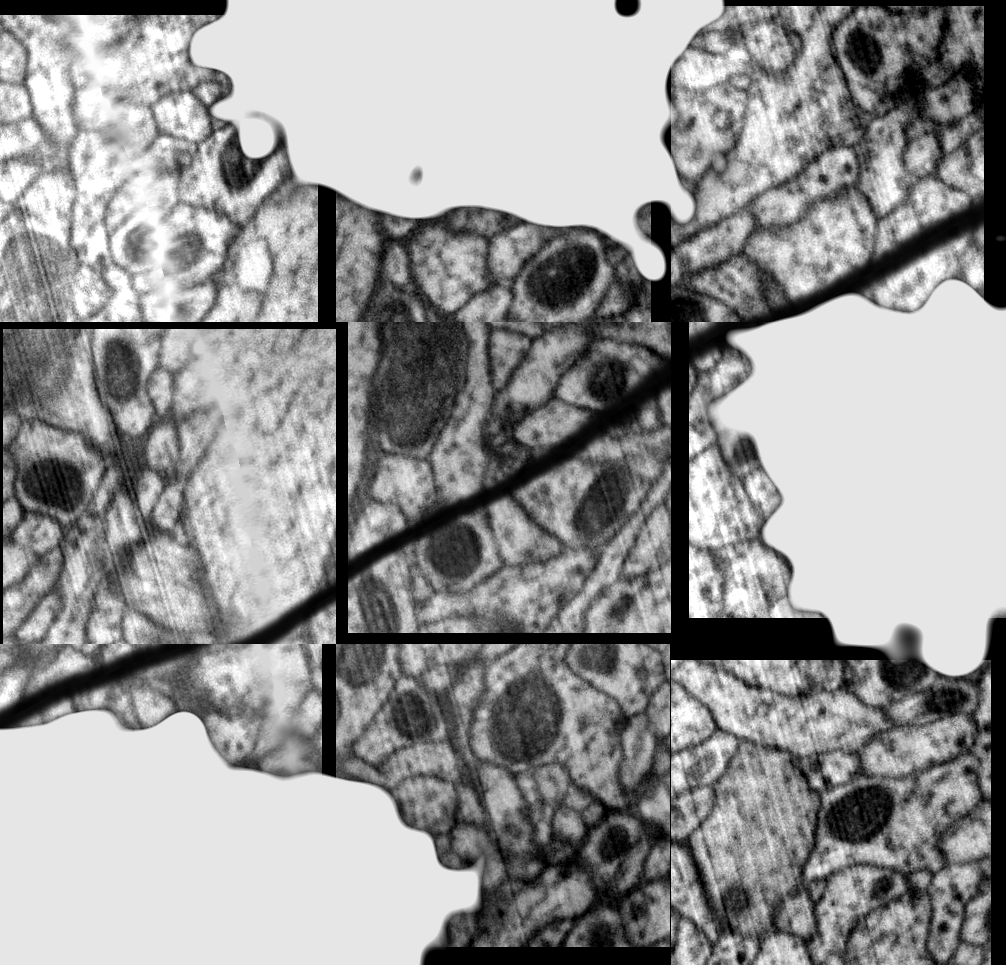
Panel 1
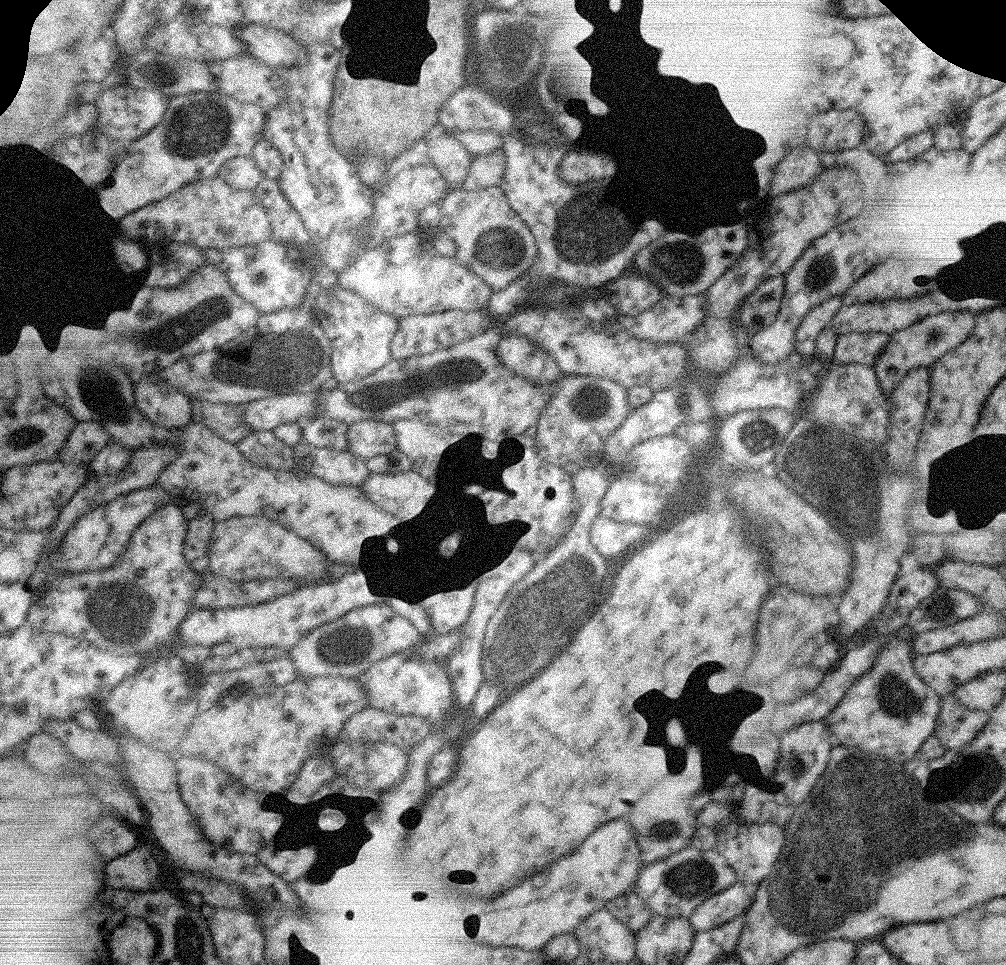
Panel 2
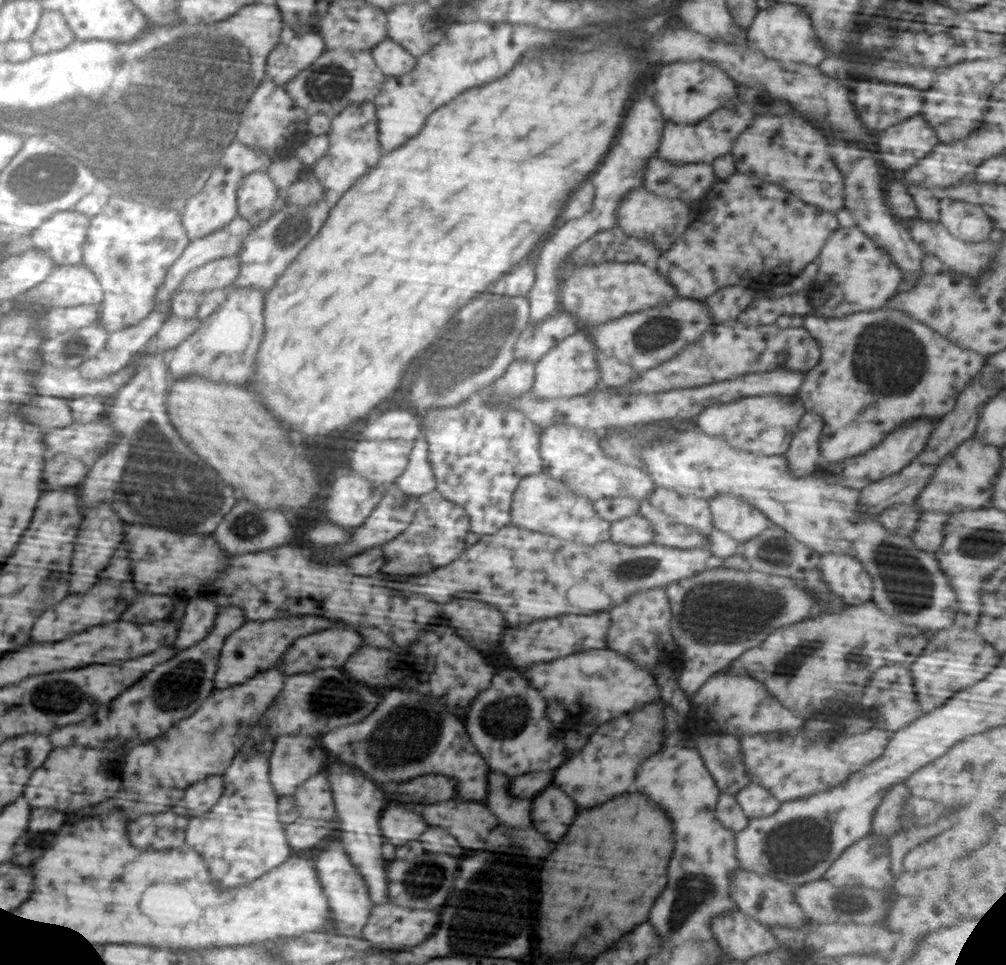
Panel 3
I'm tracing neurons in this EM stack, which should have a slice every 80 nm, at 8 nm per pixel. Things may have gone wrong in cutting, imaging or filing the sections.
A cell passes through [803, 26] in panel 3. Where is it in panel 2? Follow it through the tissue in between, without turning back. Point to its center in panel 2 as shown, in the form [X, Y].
[238, 939]

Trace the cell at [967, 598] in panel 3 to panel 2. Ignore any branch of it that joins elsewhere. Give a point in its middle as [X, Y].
[34, 428]

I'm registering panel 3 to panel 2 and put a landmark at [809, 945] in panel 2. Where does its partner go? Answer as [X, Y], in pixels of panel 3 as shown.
[208, 13]

